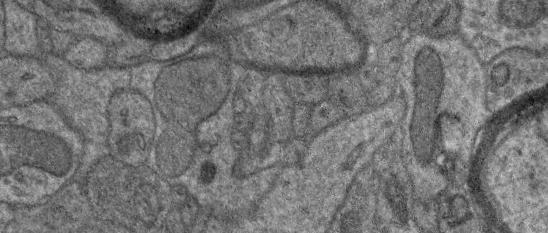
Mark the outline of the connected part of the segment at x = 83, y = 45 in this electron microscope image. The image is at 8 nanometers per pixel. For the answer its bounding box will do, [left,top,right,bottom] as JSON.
[62,37,108,70]

